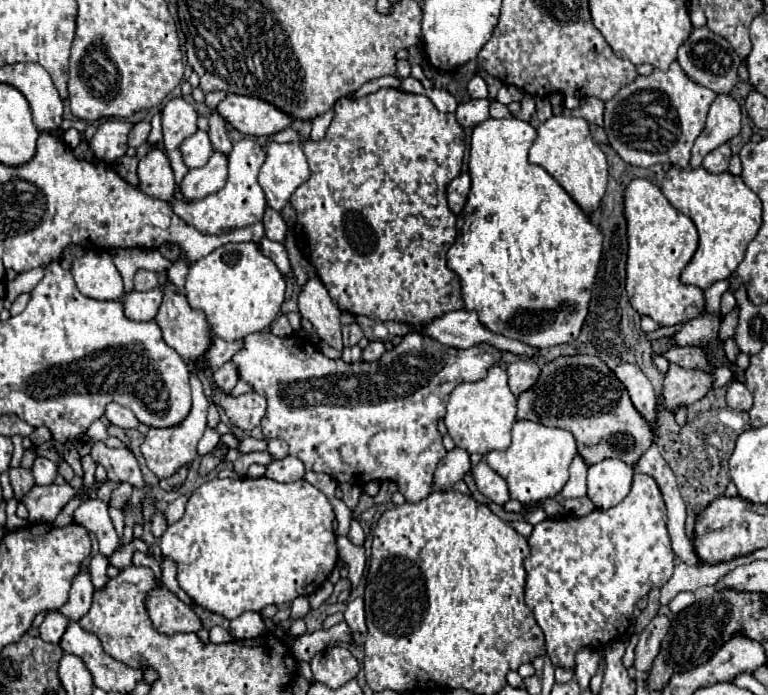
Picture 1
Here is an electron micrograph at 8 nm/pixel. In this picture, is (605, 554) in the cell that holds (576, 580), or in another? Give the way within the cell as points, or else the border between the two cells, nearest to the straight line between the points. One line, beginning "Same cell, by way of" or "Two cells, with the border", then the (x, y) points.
Same cell, by way of (587, 562)

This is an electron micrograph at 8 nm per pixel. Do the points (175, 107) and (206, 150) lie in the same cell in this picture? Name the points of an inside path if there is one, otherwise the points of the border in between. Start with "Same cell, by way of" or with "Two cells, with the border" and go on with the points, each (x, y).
Two cells, with the border (189, 169), (182, 160), (180, 146), (182, 145), (182, 142), (186, 138), (188, 138), (188, 136), (193, 136), (199, 129)

